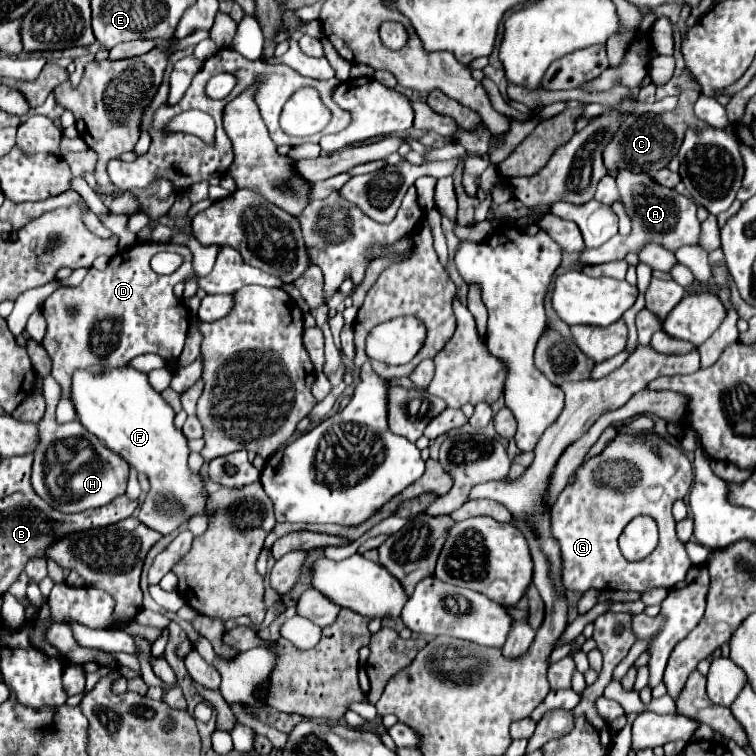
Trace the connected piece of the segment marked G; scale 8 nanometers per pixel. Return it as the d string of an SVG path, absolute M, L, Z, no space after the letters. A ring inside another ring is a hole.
M618 435L598 457L592 457L586 461L576 475L574 485L568 485L556 505L550 511L550 531L552 537L560 545L562 555L562 583L570 591L648 591L652 587L672 587L680 581L684 581L688 569L692 567L692 561L684 549L684 543L676 537L674 531L674 517L672 517L672 505L678 499L684 499L688 495L688 489L692 485L692 465L688 457L682 453L680 447L670 445L658 435L636 435L640 441L636 445L628 445L628 435ZM652 445L660 445L660 455L652 453ZM636 515L650 515L656 523L660 523L660 543L658 547L642 561L628 561L620 549L618 549L618 537L622 529L632 521Z

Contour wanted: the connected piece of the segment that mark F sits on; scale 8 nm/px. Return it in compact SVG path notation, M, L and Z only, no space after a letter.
M130 365L102 369L98 375L90 369L76 369L70 391L70 399L82 427L134 465L138 473L146 473L150 477L150 491L138 513L138 519L146 527L168 535L182 527L190 515L204 515L206 491L200 475L188 469L190 451L186 437L174 427L172 407L152 389L146 373Z

